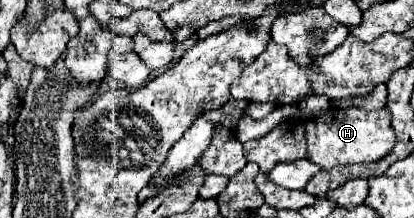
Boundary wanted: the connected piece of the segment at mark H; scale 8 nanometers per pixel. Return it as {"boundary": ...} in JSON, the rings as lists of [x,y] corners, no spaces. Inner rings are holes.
{"boundary":[[[331,107],[327,113],[321,113],[305,121],[307,129],[307,157],[323,169],[347,163],[371,163],[379,161],[391,153],[395,145],[395,131],[391,125],[391,111],[387,107],[377,111],[365,109],[339,109]]]}

